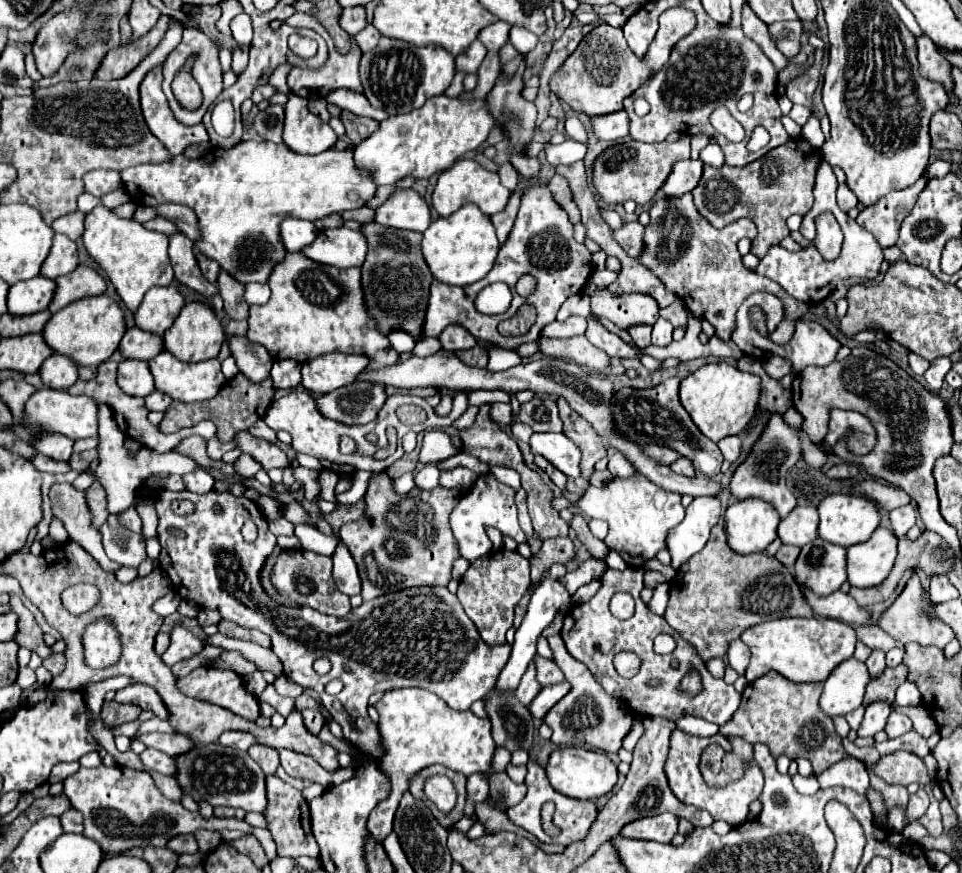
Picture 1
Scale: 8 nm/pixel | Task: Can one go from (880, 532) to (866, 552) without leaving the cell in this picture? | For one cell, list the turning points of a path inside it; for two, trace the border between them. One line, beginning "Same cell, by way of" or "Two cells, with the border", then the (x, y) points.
Same cell, by way of (880, 547)

